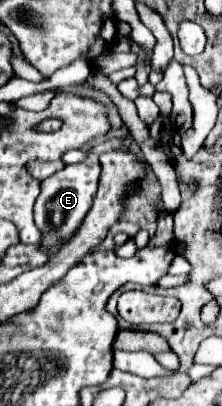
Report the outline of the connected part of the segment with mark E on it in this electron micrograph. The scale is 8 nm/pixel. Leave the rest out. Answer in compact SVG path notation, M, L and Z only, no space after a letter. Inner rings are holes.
M113 138L103 144L97 144L89 150L89 156L85 162L67 164L63 170L59 170L53 176L43 180L41 194L35 202L35 222L43 232L43 242L41 242L43 248L47 248L49 252L57 250L61 246L61 242L71 238L73 230L77 230L77 226L81 226L81 218L85 218L85 214L89 212L93 194L97 192L97 178L101 174L101 166L97 166L97 158L99 158L99 154L112 151L121 143L122 139Z

